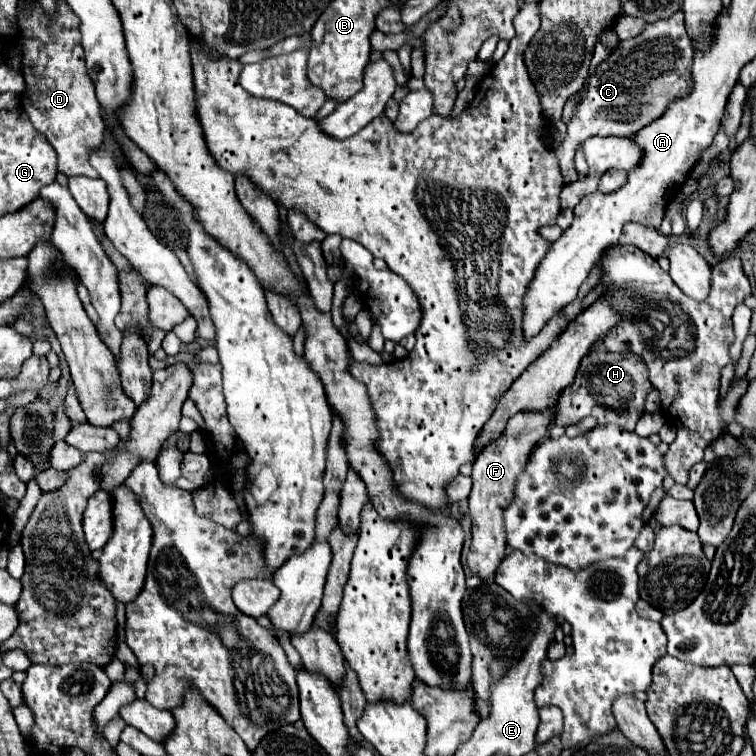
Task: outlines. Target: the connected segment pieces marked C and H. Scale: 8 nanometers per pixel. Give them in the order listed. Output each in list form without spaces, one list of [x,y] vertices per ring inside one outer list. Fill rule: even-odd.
[[[678,11],[670,19],[646,25],[640,35],[630,41],[620,41],[614,53],[598,65],[594,75],[586,81],[574,107],[574,117],[568,121],[566,137],[554,145],[566,183],[574,183],[578,173],[574,169],[574,153],[582,139],[592,135],[630,137],[646,123],[662,113],[662,107],[678,95],[690,91],[692,67],[692,39],[684,29],[684,13]],[[686,53],[686,69],[682,57]]]
[[[592,351],[580,363],[574,383],[560,395],[554,421],[560,427],[570,427],[578,425],[586,417],[594,417],[598,425],[618,425],[626,431],[634,431],[638,419],[644,413],[644,399],[648,389],[650,381],[644,359],[634,353]]]

